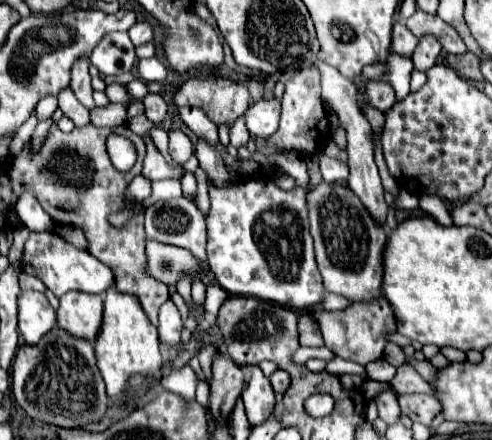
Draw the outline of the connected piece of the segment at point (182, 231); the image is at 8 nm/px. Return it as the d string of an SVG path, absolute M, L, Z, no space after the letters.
M177 198L177 200L165 200L165 202L157 202L155 206L151 206L145 212L145 232L149 240L157 240L163 244L171 244L171 246L179 246L189 250L197 260L205 262L207 254L205 254L205 244L207 244L207 228L205 228L205 218L199 212L197 204L187 200L187 198Z

